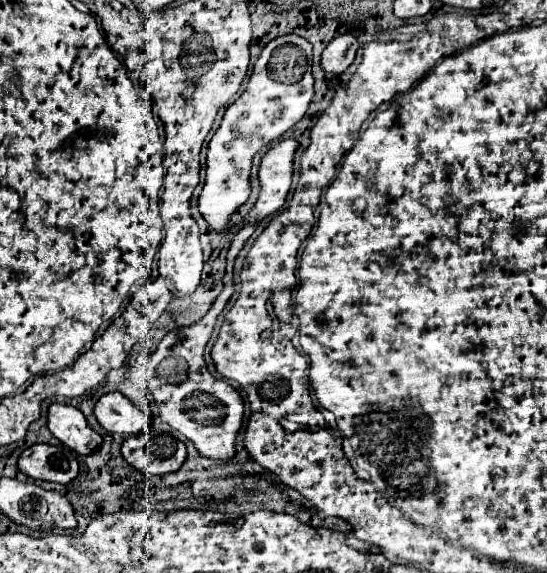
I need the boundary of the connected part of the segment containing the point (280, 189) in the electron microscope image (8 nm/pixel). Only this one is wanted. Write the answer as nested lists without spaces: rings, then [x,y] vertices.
[[[286,137],[262,157],[262,163],[258,169],[258,179],[260,179],[258,201],[254,203],[250,213],[244,217],[244,225],[254,225],[264,217],[276,213],[284,205],[286,195],[290,191],[292,157],[296,147],[298,147],[298,141],[292,137]]]

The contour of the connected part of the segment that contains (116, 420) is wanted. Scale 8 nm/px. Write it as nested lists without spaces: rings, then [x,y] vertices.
[[[122,393],[102,395],[94,405],[94,415],[106,431],[120,435],[134,435],[150,425],[150,413],[134,407]]]

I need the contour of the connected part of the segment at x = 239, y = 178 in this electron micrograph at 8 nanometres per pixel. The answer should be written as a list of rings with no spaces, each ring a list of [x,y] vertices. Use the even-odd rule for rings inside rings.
[[[282,35],[272,39],[256,59],[246,91],[232,105],[228,105],[224,119],[208,145],[206,183],[198,199],[198,209],[214,231],[226,229],[230,215],[242,203],[246,203],[250,195],[252,157],[270,141],[276,141],[290,127],[294,127],[308,111],[312,97],[314,77],[310,51],[304,49],[304,43],[298,43],[296,35]],[[272,77],[280,77],[280,81]],[[284,77],[286,81],[294,81],[294,77],[300,79],[296,83],[284,83]]]

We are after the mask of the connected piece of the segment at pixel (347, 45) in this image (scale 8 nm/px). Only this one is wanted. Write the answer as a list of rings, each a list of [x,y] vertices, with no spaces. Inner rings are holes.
[[[344,33],[334,37],[328,47],[322,51],[322,67],[326,73],[342,73],[346,71],[354,57],[356,57],[356,49],[358,49],[358,41],[354,35]]]

